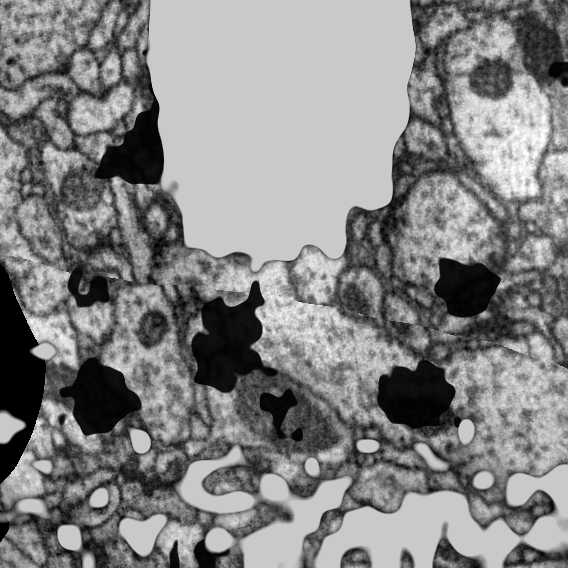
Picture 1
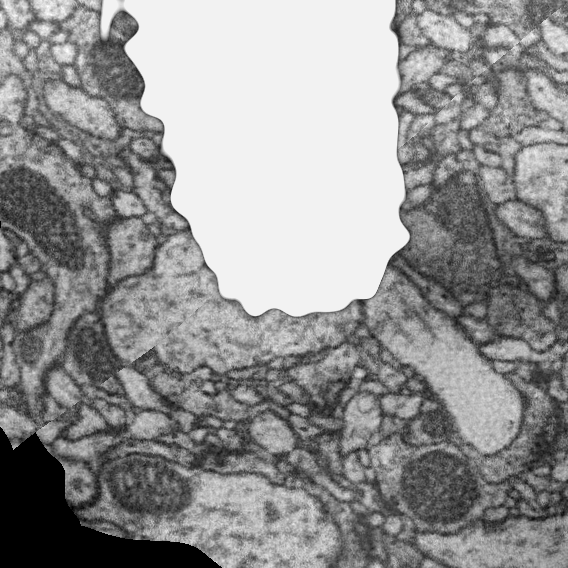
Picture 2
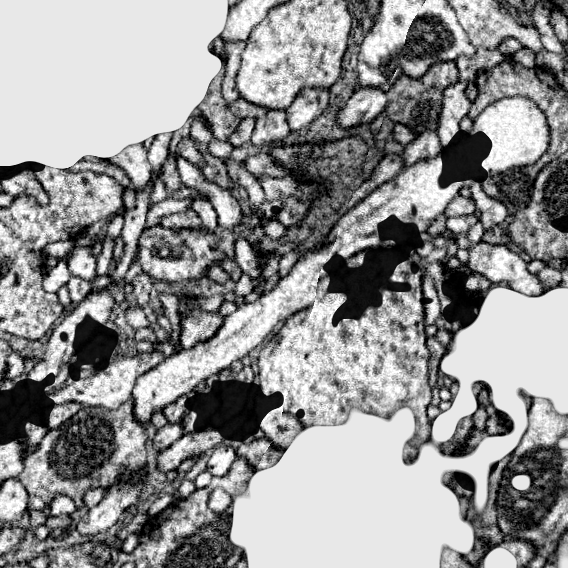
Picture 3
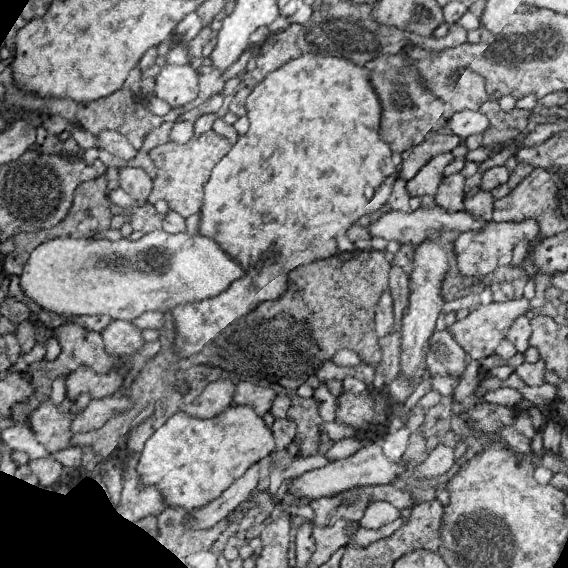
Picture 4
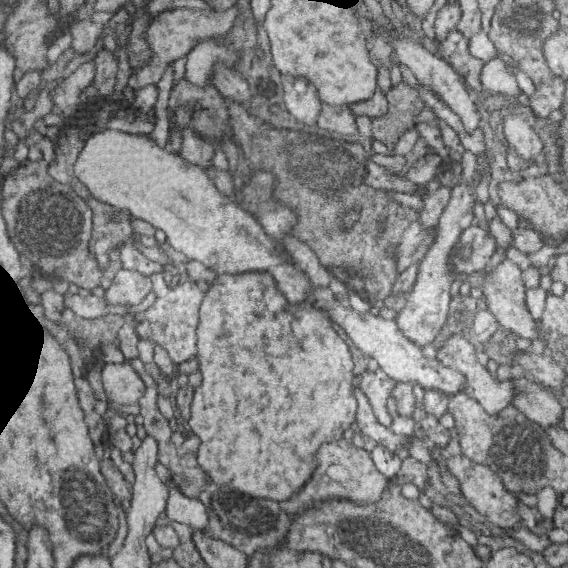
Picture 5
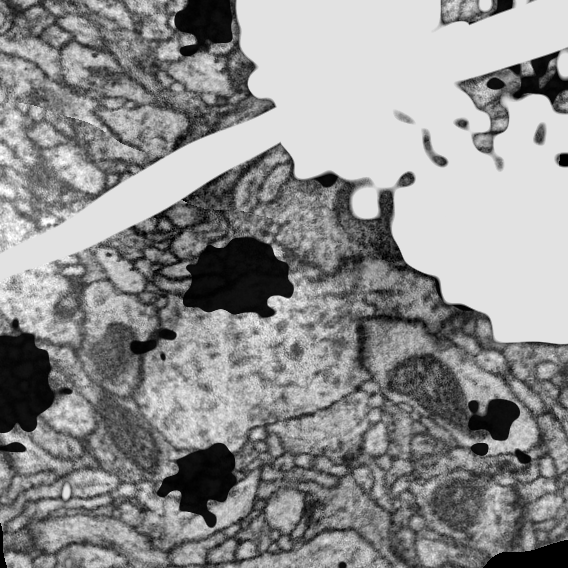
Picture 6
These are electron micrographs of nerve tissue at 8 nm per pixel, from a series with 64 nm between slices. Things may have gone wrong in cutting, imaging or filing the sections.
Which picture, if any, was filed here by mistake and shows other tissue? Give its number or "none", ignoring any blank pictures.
1

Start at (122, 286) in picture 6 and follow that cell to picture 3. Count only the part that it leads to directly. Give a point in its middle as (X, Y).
(221, 461)

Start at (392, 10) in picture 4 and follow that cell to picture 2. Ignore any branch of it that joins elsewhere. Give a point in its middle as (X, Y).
(35, 305)

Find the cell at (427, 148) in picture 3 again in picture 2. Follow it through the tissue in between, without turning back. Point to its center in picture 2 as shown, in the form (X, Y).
(481, 332)

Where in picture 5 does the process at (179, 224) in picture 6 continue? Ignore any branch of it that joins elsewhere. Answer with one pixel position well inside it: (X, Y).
(435, 403)

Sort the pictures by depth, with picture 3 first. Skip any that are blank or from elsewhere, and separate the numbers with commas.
3, 2, 5, 4, 6

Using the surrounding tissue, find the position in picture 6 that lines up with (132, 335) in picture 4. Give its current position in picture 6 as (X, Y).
(477, 334)

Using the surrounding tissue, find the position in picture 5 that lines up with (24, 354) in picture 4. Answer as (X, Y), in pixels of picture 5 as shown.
(121, 79)

